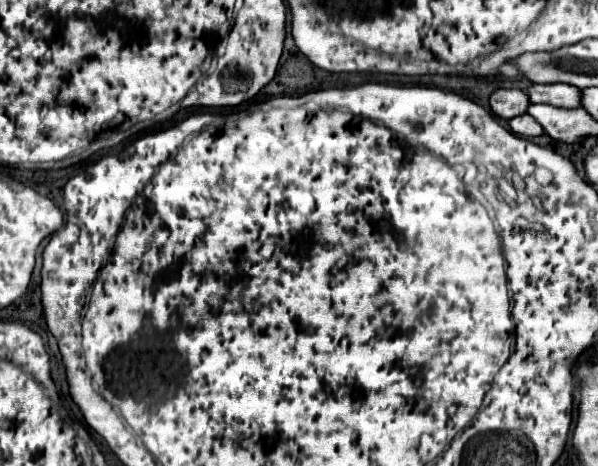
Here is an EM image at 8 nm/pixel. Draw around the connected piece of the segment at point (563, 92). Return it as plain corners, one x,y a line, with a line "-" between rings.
532,84
526,90
526,96
534,104
578,108
578,88
568,84

